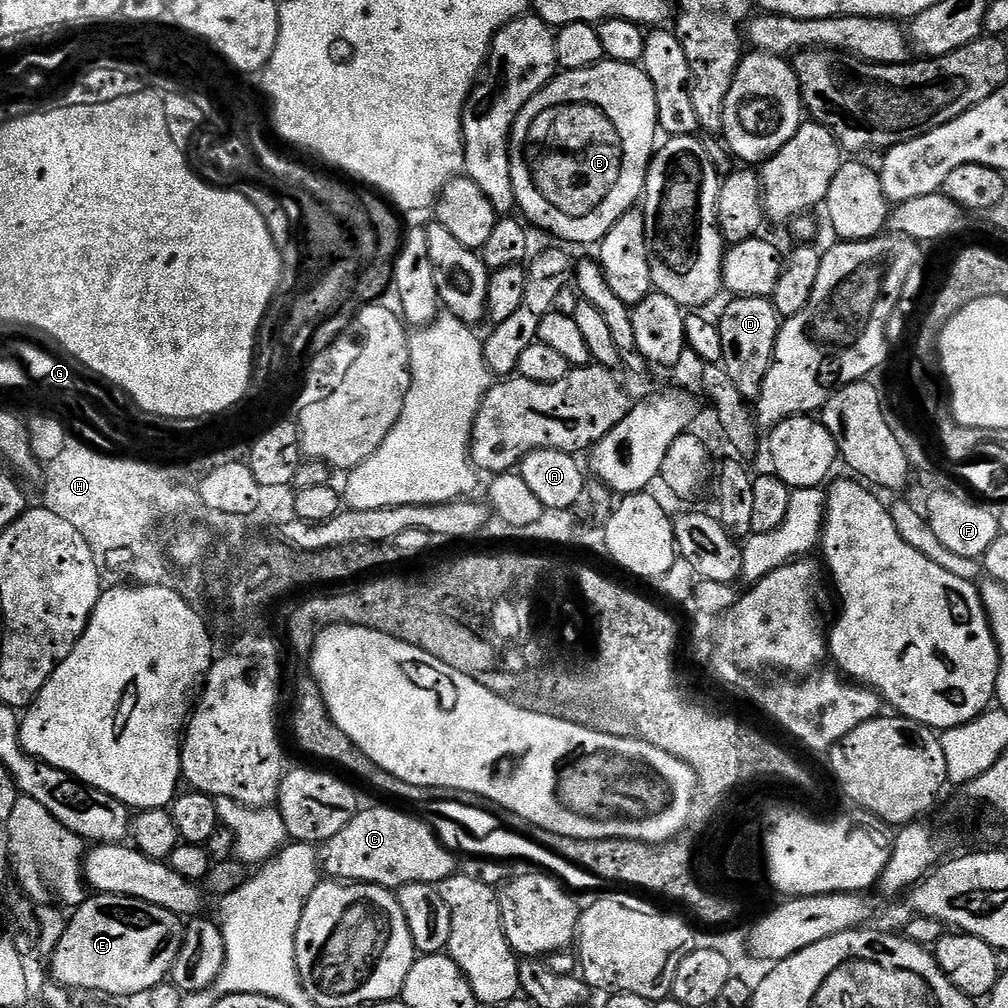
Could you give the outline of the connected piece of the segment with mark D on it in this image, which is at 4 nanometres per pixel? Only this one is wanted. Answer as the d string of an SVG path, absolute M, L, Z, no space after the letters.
M741 296L729 301L720 320L718 319L724 356L722 363L734 386L738 386L738 394L742 394L749 402L755 402L760 396L760 387L772 365L782 317L771 299L763 296Z

